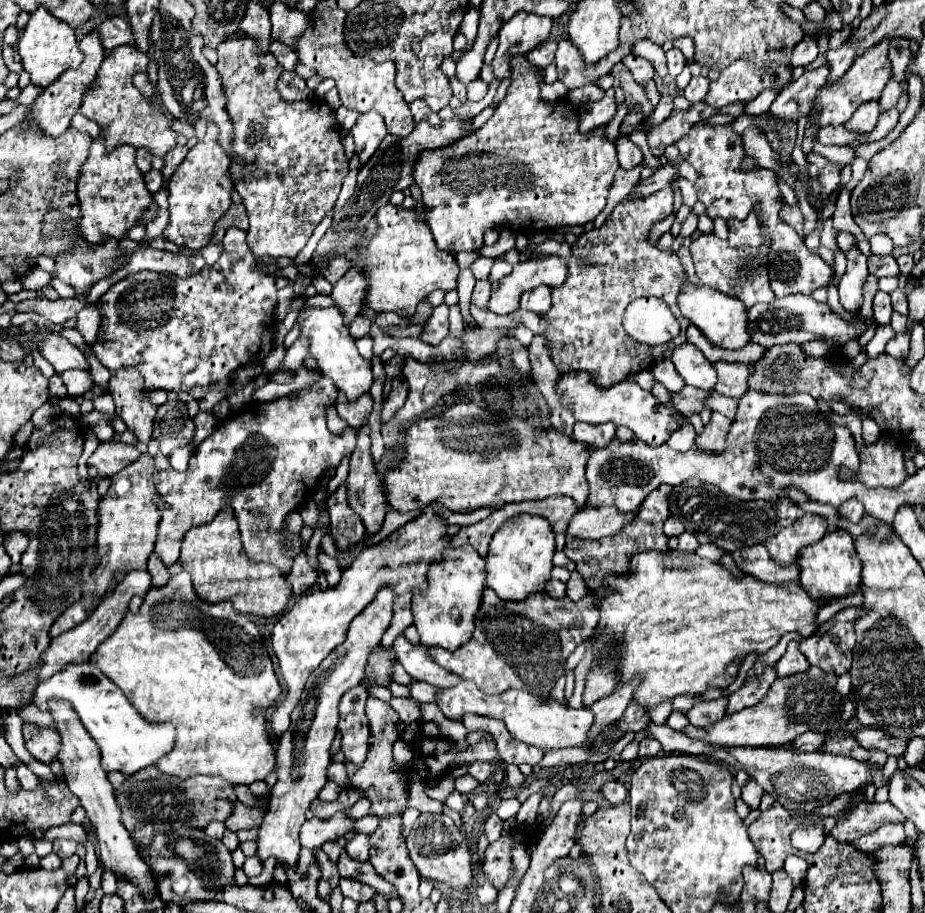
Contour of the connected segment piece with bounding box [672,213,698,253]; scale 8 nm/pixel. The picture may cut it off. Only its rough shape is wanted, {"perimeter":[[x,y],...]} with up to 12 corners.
{"perimeter":[[690,213],[682,223],[678,237],[672,243],[675,253],[684,239],[696,233],[696,213]]}

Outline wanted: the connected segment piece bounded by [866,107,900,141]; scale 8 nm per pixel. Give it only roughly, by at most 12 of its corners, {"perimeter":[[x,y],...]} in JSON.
{"perimeter":[[898,109],[884,111],[866,141],[878,141],[896,127]]}

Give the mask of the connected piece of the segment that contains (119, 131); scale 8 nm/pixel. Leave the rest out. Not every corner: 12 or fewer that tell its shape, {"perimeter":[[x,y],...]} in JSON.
{"perimeter":[[120,45],[84,91],[80,113],[106,131],[108,151],[128,143],[164,157],[174,119],[158,93],[132,83],[148,53]]}

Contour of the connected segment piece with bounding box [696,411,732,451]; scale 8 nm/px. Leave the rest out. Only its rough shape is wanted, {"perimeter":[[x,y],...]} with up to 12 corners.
{"perimeter":[[712,413],[710,423],[696,437],[706,451],[724,447],[730,419]]}

